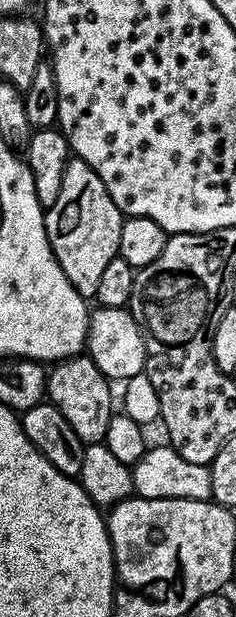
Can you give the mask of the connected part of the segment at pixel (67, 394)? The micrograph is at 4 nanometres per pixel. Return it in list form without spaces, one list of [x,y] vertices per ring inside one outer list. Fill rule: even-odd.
[[[87,355],[55,362],[46,373],[47,400],[55,409],[62,411],[66,423],[70,423],[70,428],[78,435],[78,439],[84,441],[85,446],[103,442],[106,427],[110,427],[110,419],[114,415],[111,387],[109,378]]]

